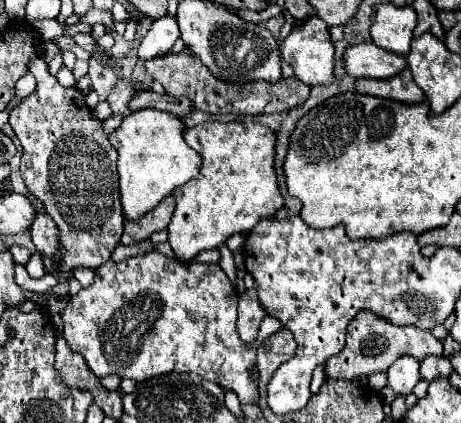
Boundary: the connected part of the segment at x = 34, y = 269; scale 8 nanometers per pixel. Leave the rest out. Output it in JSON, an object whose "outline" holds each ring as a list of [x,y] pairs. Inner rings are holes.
{"outline":[[[38,252],[30,256],[30,260],[28,260],[28,264],[26,264],[26,270],[28,270],[28,274],[30,274],[32,278],[36,278],[36,280],[46,274],[46,270],[44,270],[44,266],[42,266],[42,256],[40,256]]]}

